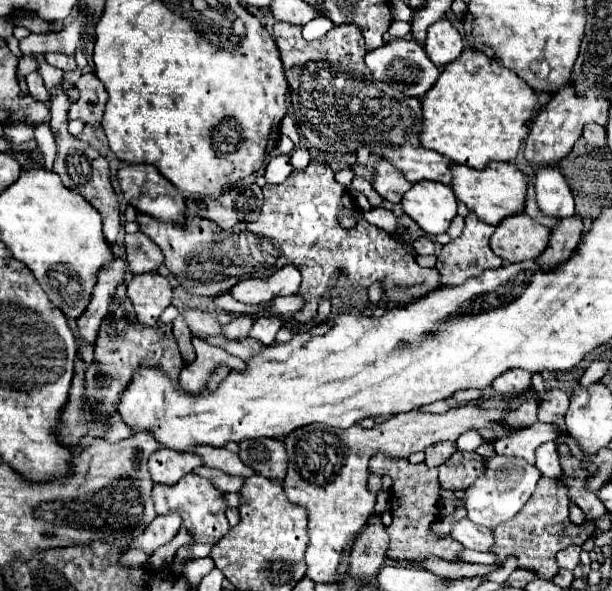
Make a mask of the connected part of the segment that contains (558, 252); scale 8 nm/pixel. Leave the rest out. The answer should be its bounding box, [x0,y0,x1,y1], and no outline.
[535,215,583,267]

